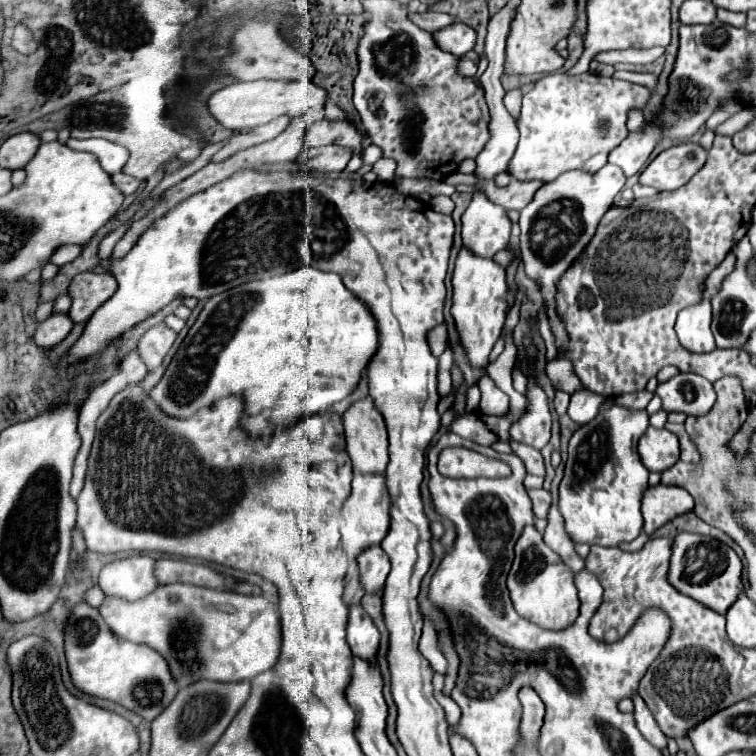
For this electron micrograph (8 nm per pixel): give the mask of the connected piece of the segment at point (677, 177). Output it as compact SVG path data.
M681 143L661 151L639 175L641 185L671 191L689 181L707 159L707 151L695 143Z

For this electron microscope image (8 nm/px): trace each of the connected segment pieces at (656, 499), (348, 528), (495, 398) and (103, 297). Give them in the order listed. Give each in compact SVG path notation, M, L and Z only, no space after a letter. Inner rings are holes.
M655 485L647 487L643 501L641 501L641 513L643 513L643 531L651 535L655 529L671 521L673 517L687 513L693 509L693 497L673 485Z
M353 473L353 489L343 505L343 519L339 521L341 541L345 551L355 557L369 545L379 545L391 525L391 497L387 491L387 479L383 473Z
M483 377L479 381L481 400L479 411L485 415L504 416L509 409L509 397L503 391L495 387L495 383L489 377Z
M111 273L75 275L69 285L69 293L73 297L69 315L73 315L75 323L89 319L109 297L113 297L115 291L117 291L117 281Z

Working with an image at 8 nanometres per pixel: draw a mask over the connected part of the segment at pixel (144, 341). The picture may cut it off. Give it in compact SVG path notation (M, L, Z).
M165 323L151 327L139 341L139 353L145 361L145 365L149 369L159 367L159 363L167 355L167 349L173 345L175 339L177 339L177 333L173 329L169 329Z

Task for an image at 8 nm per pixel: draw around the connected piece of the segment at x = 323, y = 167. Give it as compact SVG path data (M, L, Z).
M325 145L325 147L313 147L313 149L303 151L299 159L311 171L333 173L333 171L343 171L351 157L353 157L353 151L349 147Z

